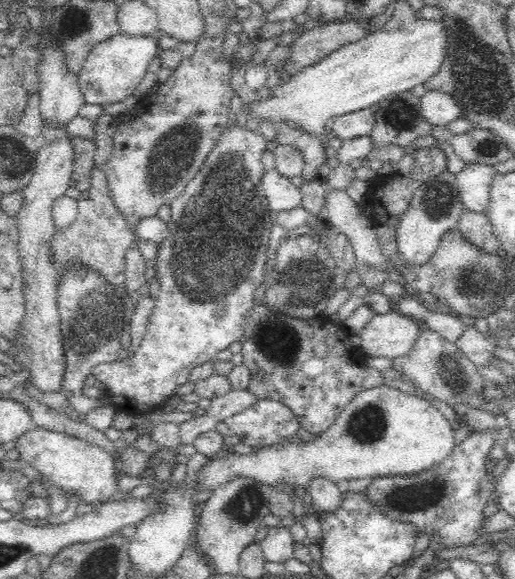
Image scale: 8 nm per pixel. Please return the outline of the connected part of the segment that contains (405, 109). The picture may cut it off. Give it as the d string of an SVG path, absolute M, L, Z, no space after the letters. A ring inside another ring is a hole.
M410 91L392 94L373 109L374 128L370 131L373 148L388 144L411 146L416 138L431 136L433 125L425 120L421 98Z

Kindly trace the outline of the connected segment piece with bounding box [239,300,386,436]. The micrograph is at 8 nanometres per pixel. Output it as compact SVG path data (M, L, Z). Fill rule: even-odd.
M263 300L255 302L246 316L244 332L239 340L243 363L251 372L250 393L256 397L256 401L270 399L286 405L310 436L323 433L358 393L386 382L380 371L367 365L366 354L360 351L360 347L350 344L351 336L348 328L339 321L327 320L326 316L292 318L286 313L271 310Z

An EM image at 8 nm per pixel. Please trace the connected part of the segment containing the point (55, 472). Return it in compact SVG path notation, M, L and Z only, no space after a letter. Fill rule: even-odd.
M37 427L19 437L16 450L22 465L32 466L62 492L78 493L85 503L104 503L118 492L115 458L102 447L94 446L69 434Z

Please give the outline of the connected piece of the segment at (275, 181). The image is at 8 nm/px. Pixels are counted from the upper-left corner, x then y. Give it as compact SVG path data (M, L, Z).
M276 169L266 170L260 180L272 215L302 204L301 189L282 176Z

